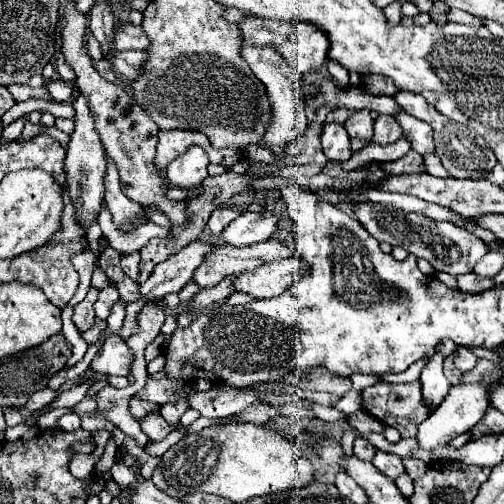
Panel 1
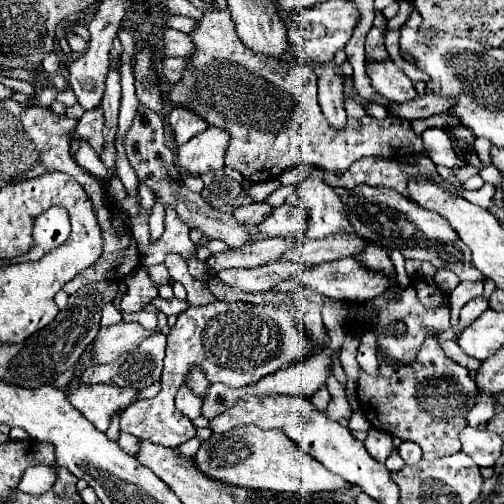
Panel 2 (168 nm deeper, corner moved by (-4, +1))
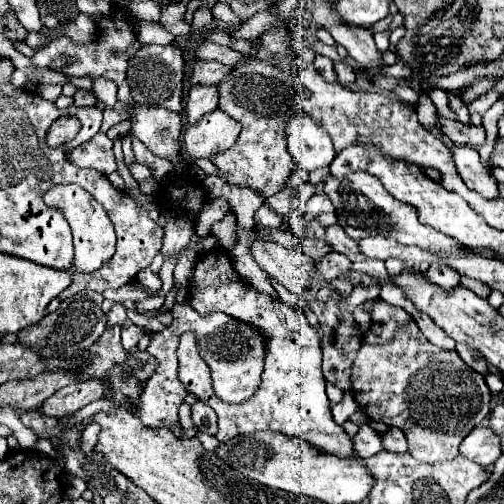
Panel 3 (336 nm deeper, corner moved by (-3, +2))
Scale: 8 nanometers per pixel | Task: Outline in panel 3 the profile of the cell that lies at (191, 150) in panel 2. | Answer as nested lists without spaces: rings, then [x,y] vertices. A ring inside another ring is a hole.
[[[221,110],[211,112],[201,118],[201,124],[189,128],[183,136],[183,150],[191,160],[207,158],[211,160],[217,154],[227,152],[241,132],[241,124],[225,116]]]

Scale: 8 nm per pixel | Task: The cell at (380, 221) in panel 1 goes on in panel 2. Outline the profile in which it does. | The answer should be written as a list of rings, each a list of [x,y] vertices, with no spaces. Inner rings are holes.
[[[358,185],[354,189],[346,189],[340,193],[342,205],[346,209],[346,217],[350,217],[350,225],[354,231],[370,241],[384,245],[386,249],[398,249],[406,259],[430,261],[438,269],[448,269],[460,277],[460,281],[484,281],[482,273],[474,269],[470,249],[460,241],[460,237],[452,231],[450,223],[436,215],[434,211],[422,209],[418,203],[410,201],[408,197],[386,191],[382,195],[382,187],[368,187]]]

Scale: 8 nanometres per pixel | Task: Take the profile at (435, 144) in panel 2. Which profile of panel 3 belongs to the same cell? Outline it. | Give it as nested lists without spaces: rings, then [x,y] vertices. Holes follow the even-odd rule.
[[[451,144],[449,150],[451,150],[451,154],[453,154],[453,162],[455,162],[455,168],[457,168],[461,180],[463,180],[471,190],[481,192],[481,196],[487,198],[487,200],[499,196],[499,192],[497,192],[497,182],[495,182],[495,178],[481,166],[479,154],[477,154],[475,148],[465,146],[465,144]]]

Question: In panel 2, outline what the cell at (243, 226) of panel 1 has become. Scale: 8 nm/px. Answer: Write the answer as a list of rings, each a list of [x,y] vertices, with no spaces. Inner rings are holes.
[[[282,205],[274,209],[266,221],[258,225],[264,237],[288,237],[296,233],[306,233],[306,213],[302,213],[302,205]]]

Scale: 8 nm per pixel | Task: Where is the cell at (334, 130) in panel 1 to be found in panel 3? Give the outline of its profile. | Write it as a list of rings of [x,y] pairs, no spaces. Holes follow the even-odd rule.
[[[315,56],[315,70],[327,80],[327,82],[337,82],[337,74],[333,68],[333,60],[325,58],[325,56]]]

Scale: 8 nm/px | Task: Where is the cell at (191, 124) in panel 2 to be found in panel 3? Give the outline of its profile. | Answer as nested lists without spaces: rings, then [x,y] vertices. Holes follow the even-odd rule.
[[[197,86],[191,88],[185,100],[185,118],[187,124],[197,124],[205,114],[217,108],[217,90],[215,86]]]

